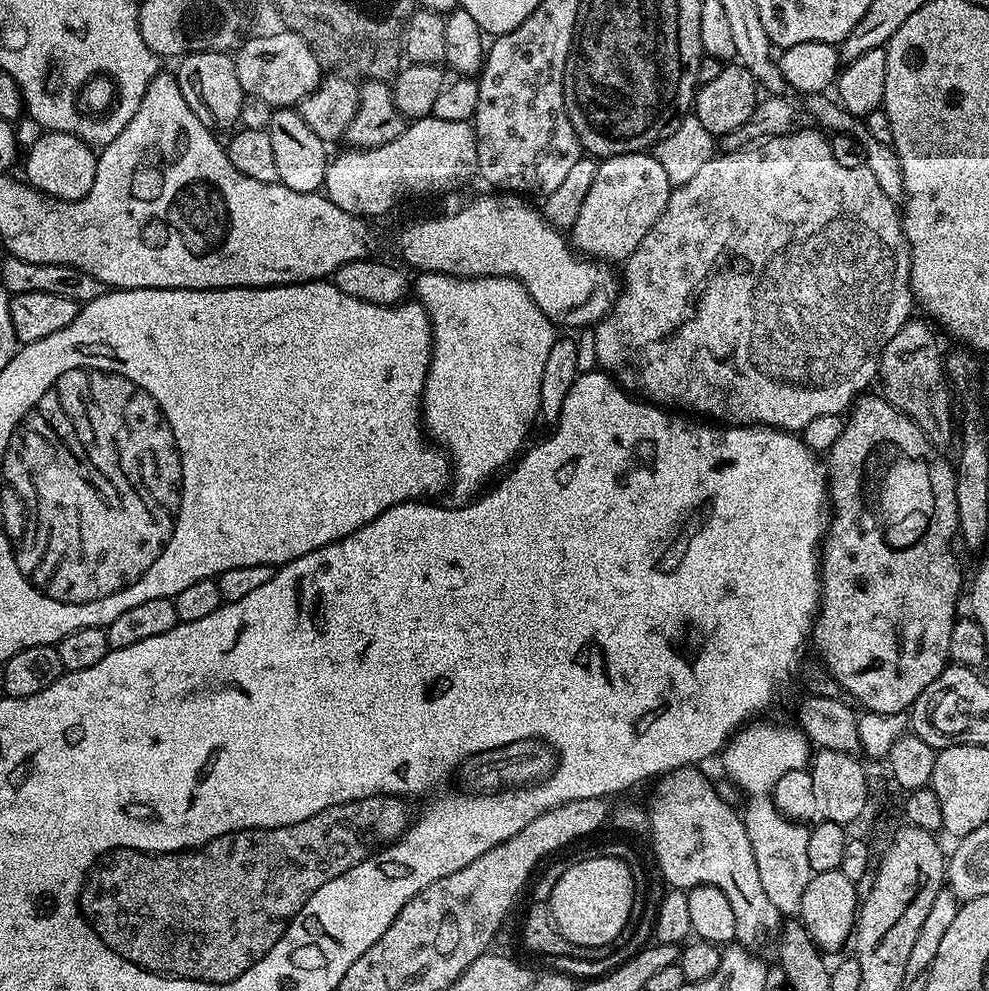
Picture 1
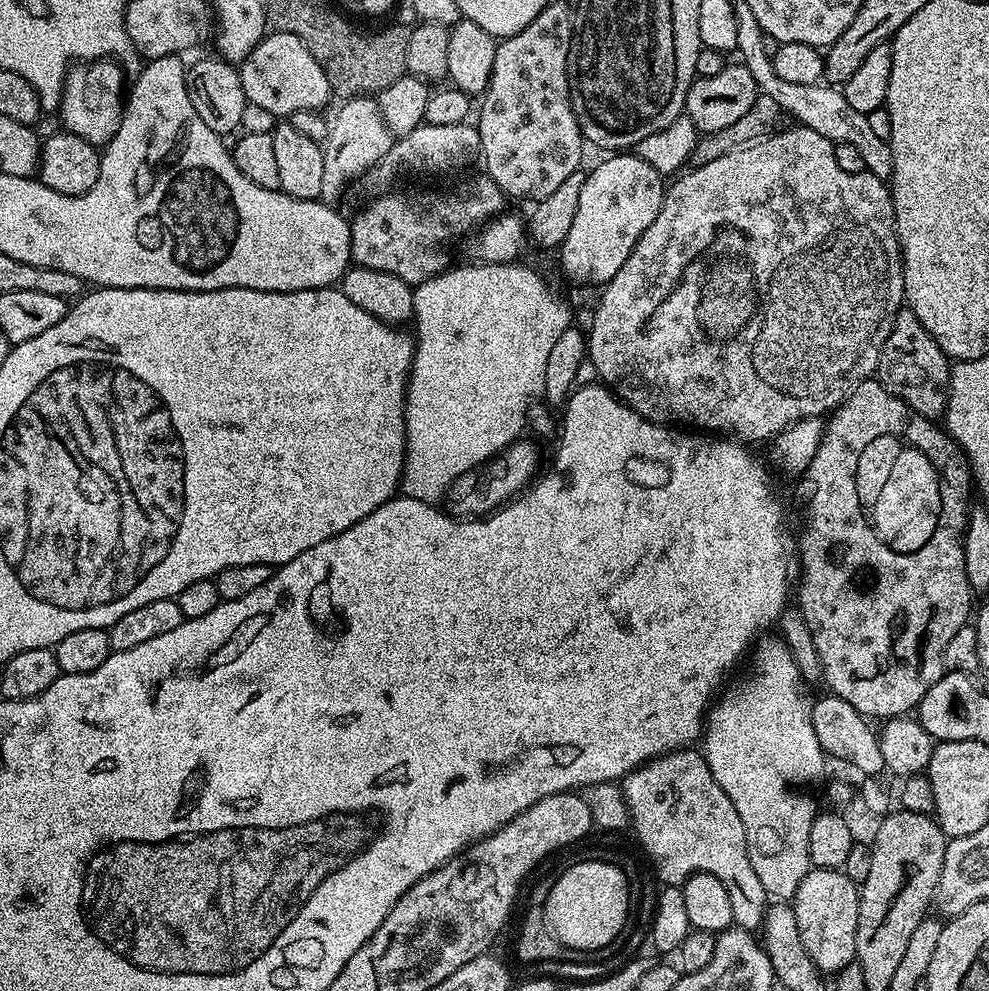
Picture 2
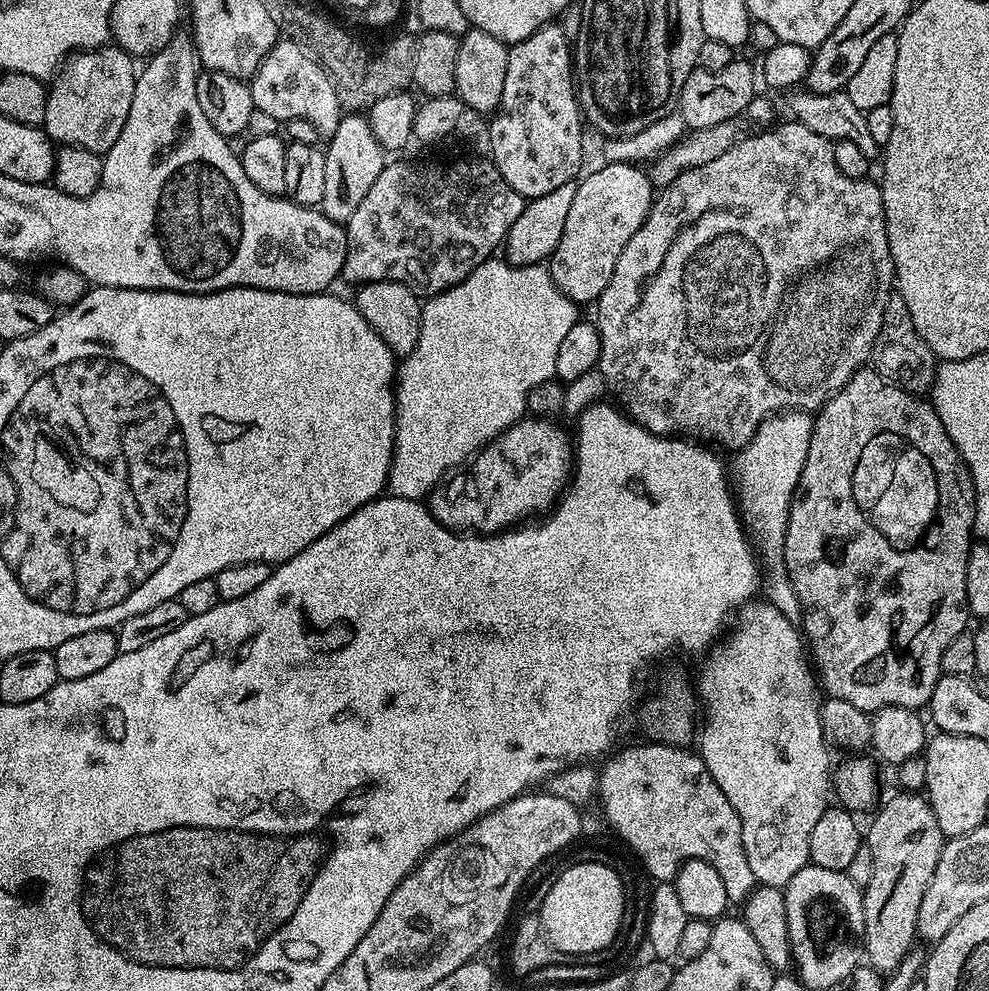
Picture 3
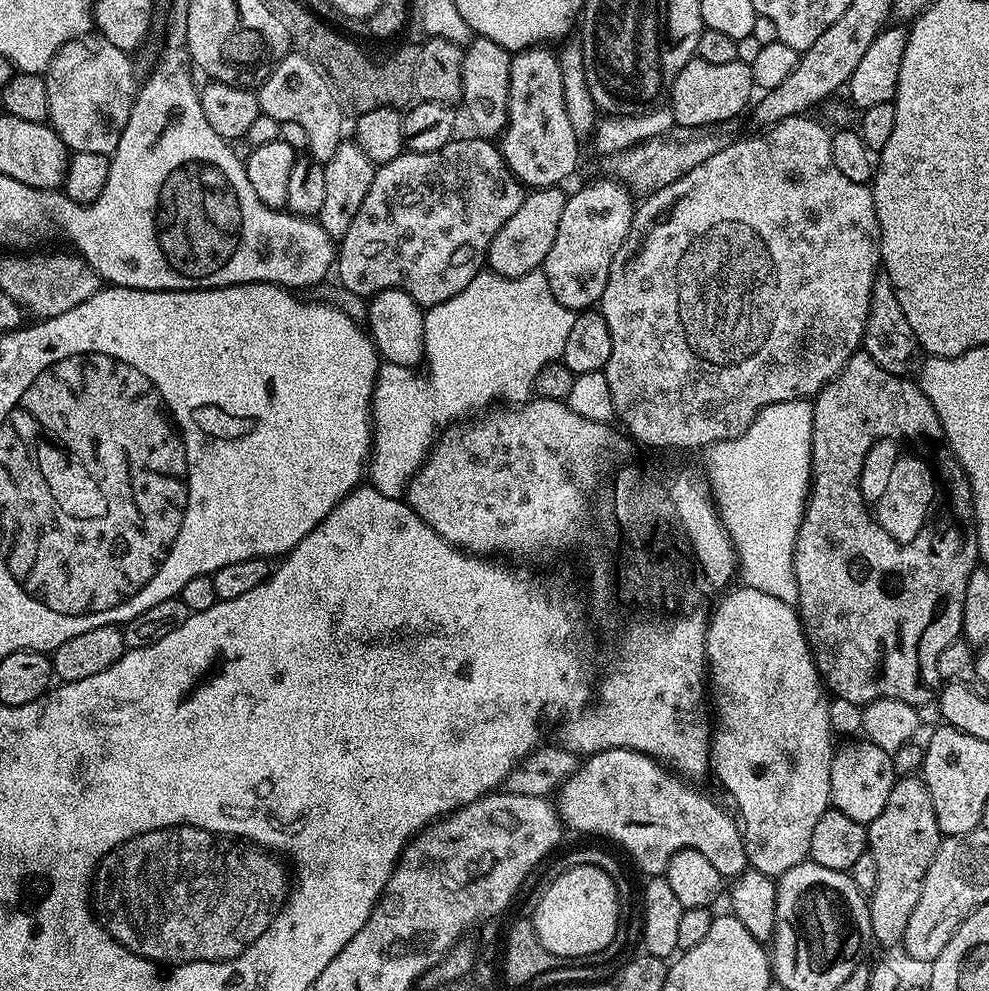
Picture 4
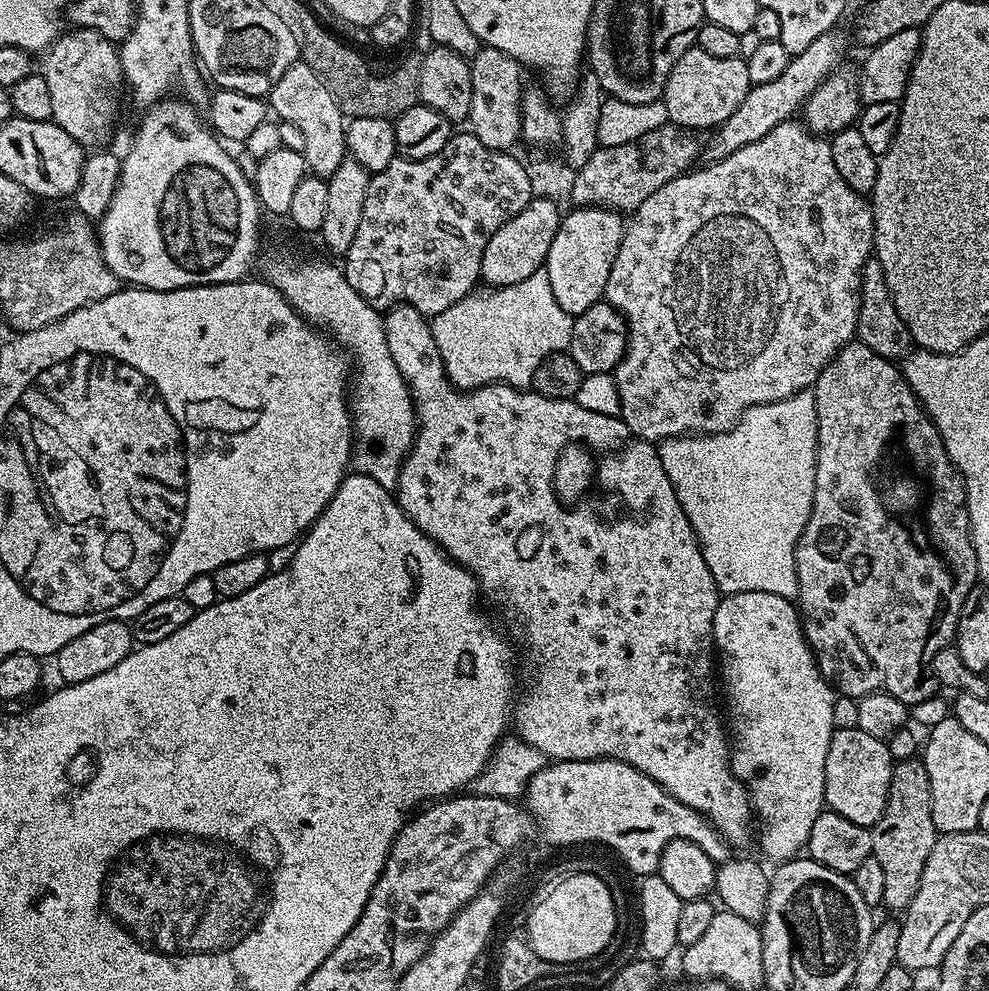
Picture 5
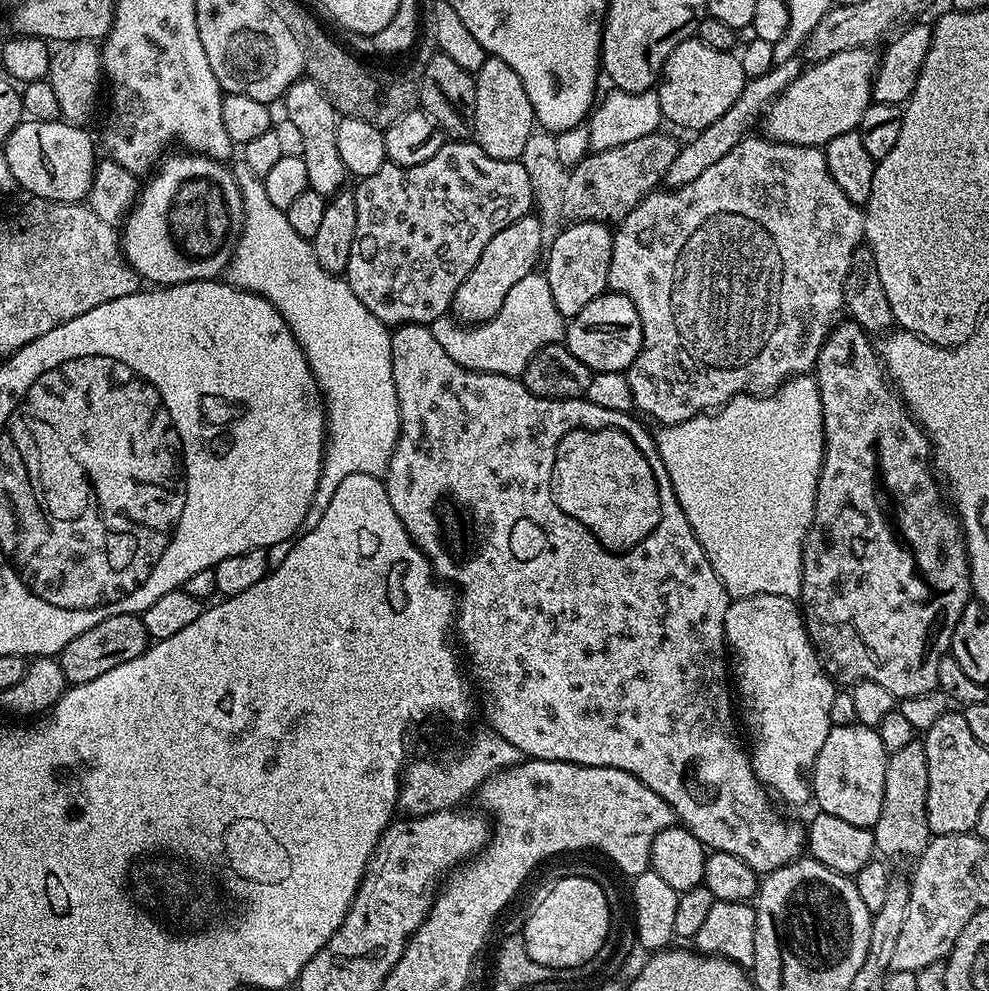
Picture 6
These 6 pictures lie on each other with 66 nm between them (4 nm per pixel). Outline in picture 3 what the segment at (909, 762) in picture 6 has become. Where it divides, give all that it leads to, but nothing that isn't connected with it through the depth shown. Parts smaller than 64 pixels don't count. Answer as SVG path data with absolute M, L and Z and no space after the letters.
M897 791L897 796L892 796L884 805L879 805L880 813L872 820L872 825L866 828L866 842L870 846L870 854L874 854L874 875L870 878L868 885L862 890L864 893L864 956L867 963L877 968L881 974L891 974L896 971L897 966L906 958L908 952L913 951L912 940L917 939L916 927L918 926L918 910L922 906L922 898L926 898L926 886L930 886L930 878L934 878L934 869L938 867L938 858L942 858L942 850L946 843L944 832L938 826L938 818L934 818L934 810L928 805L923 795L915 792Z

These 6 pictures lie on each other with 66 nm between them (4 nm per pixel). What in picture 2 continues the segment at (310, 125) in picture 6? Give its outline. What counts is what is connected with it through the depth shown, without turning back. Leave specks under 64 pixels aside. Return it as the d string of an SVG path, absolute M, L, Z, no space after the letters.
M269 31L264 39L254 46L243 64L239 65L242 90L249 104L263 106L277 118L291 117L298 110L315 112L323 109L334 93L318 58L298 38L289 32Z

